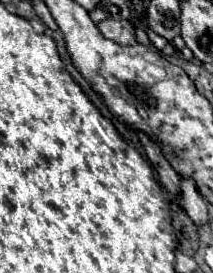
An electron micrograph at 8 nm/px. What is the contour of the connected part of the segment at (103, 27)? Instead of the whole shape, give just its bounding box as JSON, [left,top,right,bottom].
[98,20,136,44]

